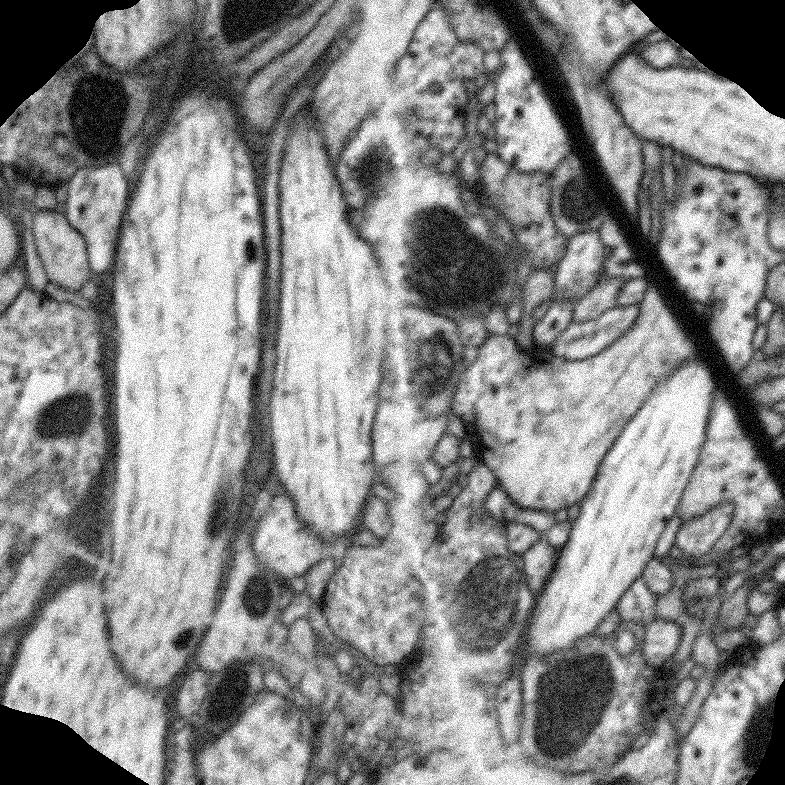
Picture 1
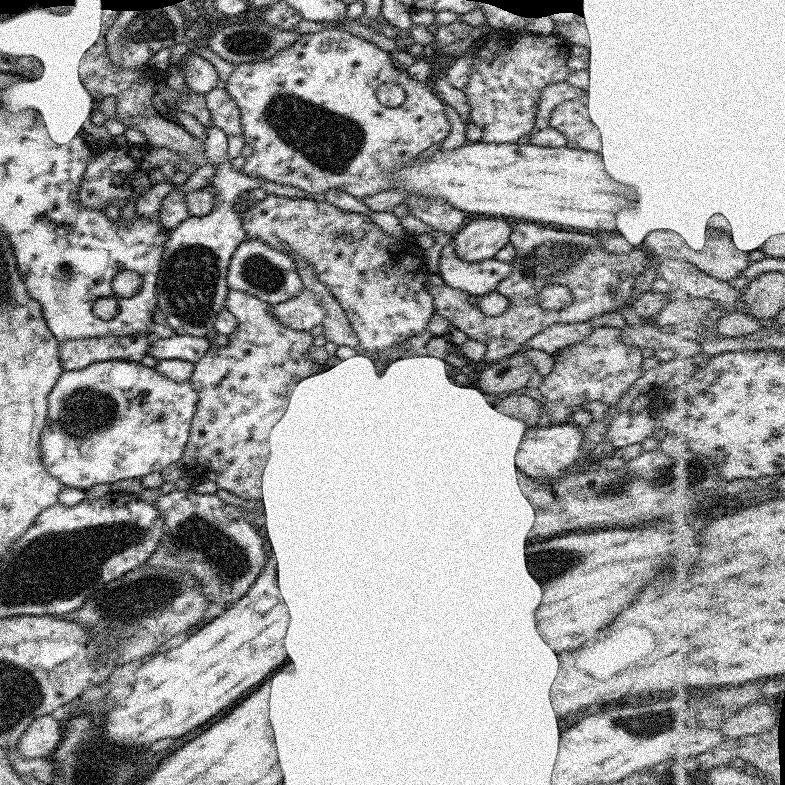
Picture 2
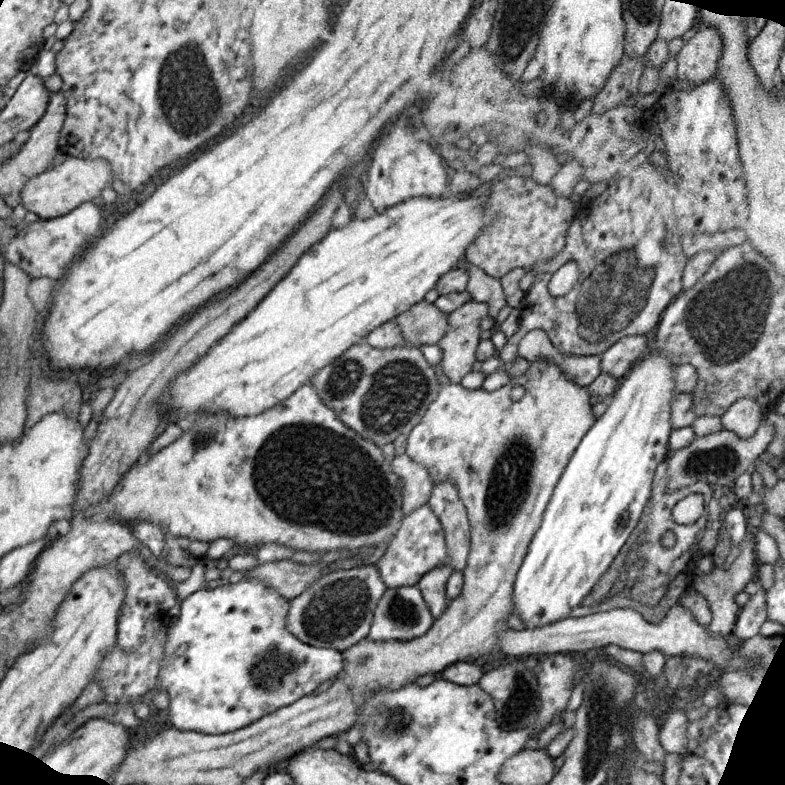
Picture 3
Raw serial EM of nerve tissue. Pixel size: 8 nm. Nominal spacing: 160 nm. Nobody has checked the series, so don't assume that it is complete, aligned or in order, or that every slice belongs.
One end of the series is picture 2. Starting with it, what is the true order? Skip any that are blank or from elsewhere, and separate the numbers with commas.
2, 1, 3

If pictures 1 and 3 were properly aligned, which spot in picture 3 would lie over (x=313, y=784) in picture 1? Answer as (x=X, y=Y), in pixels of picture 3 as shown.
(x=627, y=66)

